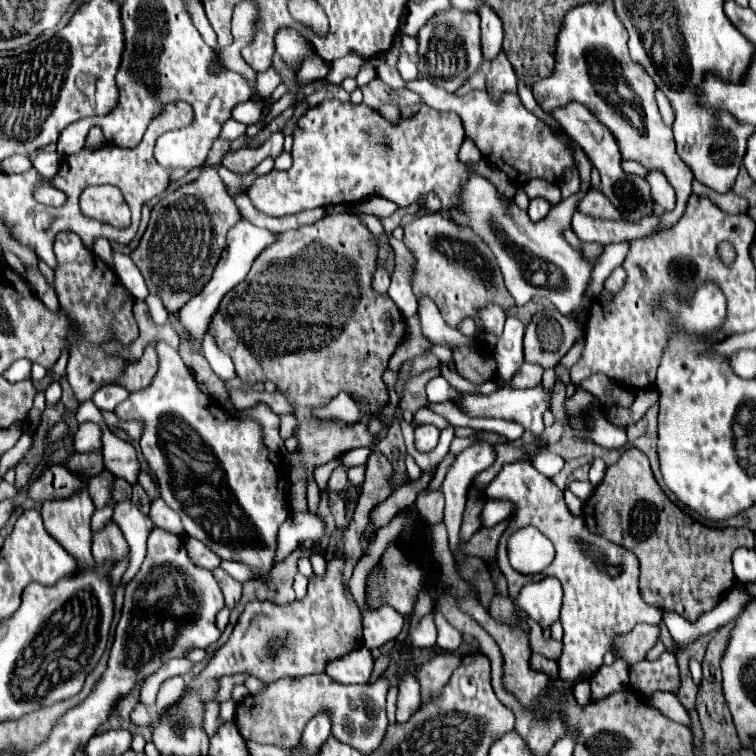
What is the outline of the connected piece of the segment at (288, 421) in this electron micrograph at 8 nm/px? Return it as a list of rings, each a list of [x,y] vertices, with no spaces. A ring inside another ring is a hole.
[[[282,416],[280,420],[282,420],[282,424],[280,424],[280,436],[282,436],[282,438],[294,436],[294,434],[296,434],[296,428],[298,428],[296,416]]]

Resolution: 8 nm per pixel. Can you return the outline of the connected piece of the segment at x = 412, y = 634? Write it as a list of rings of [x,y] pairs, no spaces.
[[[434,614],[424,616],[416,628],[410,628],[408,638],[412,640],[412,646],[418,649],[434,648],[436,646],[436,624],[434,624]]]

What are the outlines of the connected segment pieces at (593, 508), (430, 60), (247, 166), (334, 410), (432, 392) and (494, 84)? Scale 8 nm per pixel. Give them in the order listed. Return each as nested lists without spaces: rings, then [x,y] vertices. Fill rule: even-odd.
[[[636,448],[626,450],[622,458],[606,470],[604,480],[584,504],[584,520],[592,534],[636,554],[640,562],[640,592],[648,604],[674,610],[686,620],[698,620],[704,612],[712,610],[736,584],[736,576],[732,574],[732,552],[736,546],[754,548],[748,526],[718,530],[686,516],[668,500],[654,480],[646,454]]]
[[[474,12],[434,14],[418,32],[418,72],[434,86],[456,92],[484,62],[480,50],[480,18]]]
[[[236,150],[236,152],[228,152],[222,158],[222,166],[226,166],[230,172],[238,174],[238,170],[252,170],[256,168],[262,160],[266,158],[266,154],[258,154],[256,150]]]
[[[340,392],[327,406],[314,408],[312,412],[318,418],[338,418],[347,423],[357,422],[366,414],[346,392]]]
[[[444,376],[432,378],[426,386],[426,394],[428,394],[430,402],[448,402],[448,400],[456,400],[460,396],[460,392],[454,386],[450,386]]]
[[[500,52],[488,66],[488,74],[486,74],[488,86],[486,90],[490,92],[490,96],[500,96],[502,92],[518,92],[518,82],[516,82],[516,74],[512,64],[508,62],[506,54]]]

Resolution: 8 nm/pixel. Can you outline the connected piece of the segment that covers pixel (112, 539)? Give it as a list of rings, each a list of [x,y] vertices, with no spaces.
[[[110,520],[102,530],[92,534],[92,556],[98,564],[106,560],[118,562],[126,554],[128,554],[128,544],[114,520]]]

